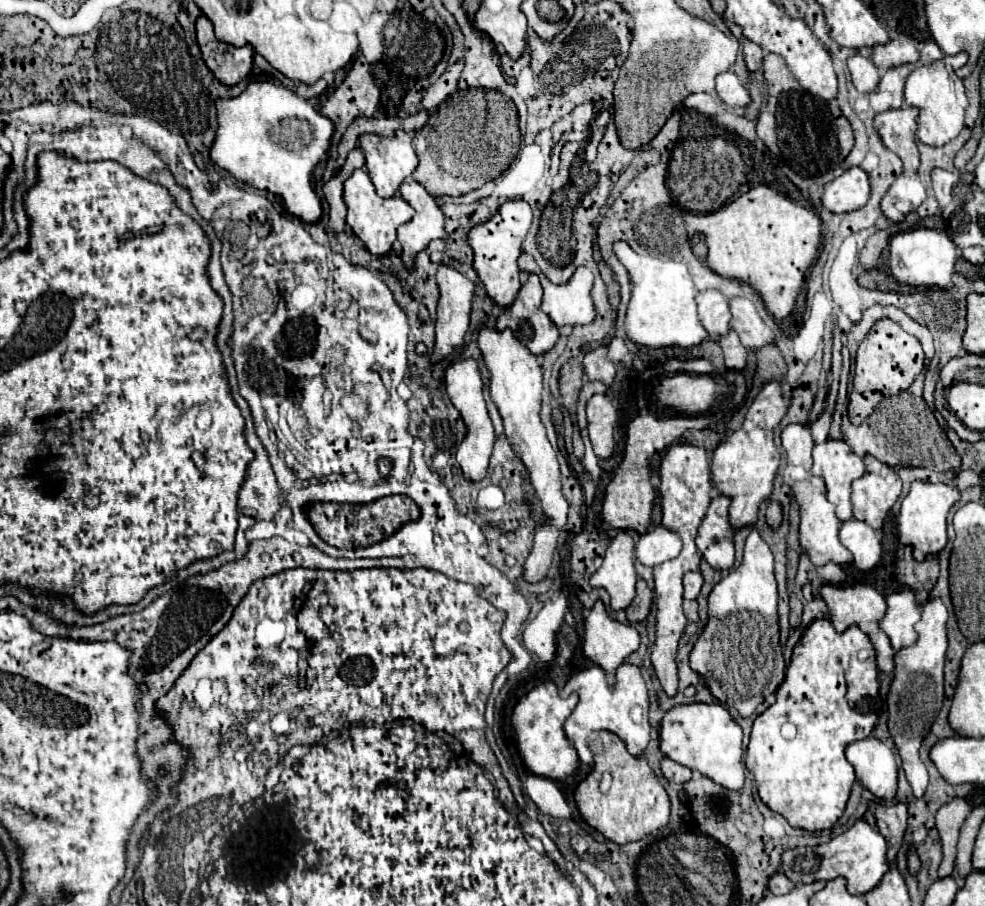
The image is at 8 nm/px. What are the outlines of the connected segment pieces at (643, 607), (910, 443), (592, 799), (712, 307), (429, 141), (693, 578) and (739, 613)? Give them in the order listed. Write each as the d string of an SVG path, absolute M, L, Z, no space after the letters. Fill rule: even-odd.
M638 580L636 584L636 598L632 600L632 604L626 608L626 616L632 624L636 622L644 622L648 612L652 606L652 590L646 586L644 580Z
M920 374L914 384L888 400L884 400L874 414L870 414L858 428L852 426L848 416L842 416L842 434L844 442L864 458L870 454L880 462L896 468L896 466L926 466L936 472L946 472L960 466L960 456L952 448L944 430L938 426L932 410L926 406L922 398L924 374Z
M600 732L598 736L604 750L594 754L594 768L574 790L574 802L582 820L616 844L636 842L664 828L670 820L670 800L648 762L642 756L632 756L616 734ZM604 772L612 774L612 786L606 794L600 792Z
M718 290L698 292L698 296L696 296L696 316L712 338L724 336L730 330L728 300Z
M484 88L458 90L430 114L430 120L420 130L414 132L412 146L420 164L412 178L434 198L468 194L498 178L512 164L520 140L518 112L508 96Z
M686 572L684 574L684 598L696 598L702 588L702 574L700 572Z
M752 530L746 538L742 564L730 574L726 574L710 592L708 624L698 636L698 642L690 652L690 668L702 676L710 694L722 704L726 704L728 708L734 708L742 718L750 716L758 708L758 704L762 704L764 698L772 694L785 679L787 665L779 640L776 602L778 602L778 590L774 578L774 556L768 544L760 538L760 534Z

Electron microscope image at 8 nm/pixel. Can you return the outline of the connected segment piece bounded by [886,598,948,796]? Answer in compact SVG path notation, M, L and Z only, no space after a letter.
M930 598L922 610L922 618L916 622L918 640L896 652L894 656L894 678L888 692L888 730L896 744L896 750L902 760L902 768L906 772L906 780L910 782L914 796L922 796L928 786L928 770L920 760L920 744L924 736L930 732L934 724L942 700L944 700L944 662L946 662L946 648L948 648L948 634L946 634L946 620L948 610L940 598Z

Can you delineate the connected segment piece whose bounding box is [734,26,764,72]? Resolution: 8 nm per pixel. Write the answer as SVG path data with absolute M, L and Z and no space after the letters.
M734 26L734 36L736 36L738 42L742 44L742 52L744 52L744 60L746 60L748 70L750 70L750 72L760 70L760 68L762 68L762 60L764 60L764 52L762 52L762 48L760 48L758 44L754 44L752 40L744 38L744 36L742 36L742 30L736 28L736 26Z

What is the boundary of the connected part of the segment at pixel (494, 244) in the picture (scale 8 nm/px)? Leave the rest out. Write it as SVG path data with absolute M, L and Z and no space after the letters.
M506 200L488 222L478 224L468 232L468 242L474 250L474 270L486 290L486 296L492 298L492 302L500 308L508 308L520 290L520 270L516 266L516 260L522 254L522 240L530 224L530 204L524 200Z

